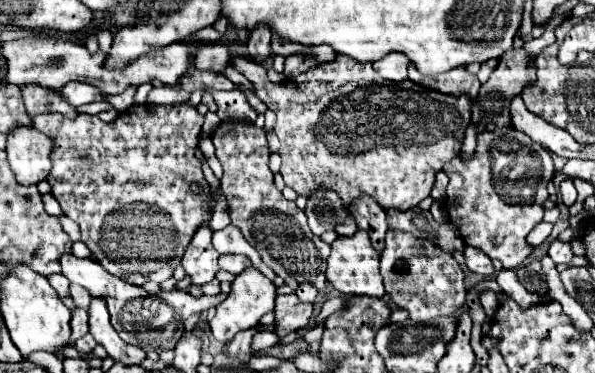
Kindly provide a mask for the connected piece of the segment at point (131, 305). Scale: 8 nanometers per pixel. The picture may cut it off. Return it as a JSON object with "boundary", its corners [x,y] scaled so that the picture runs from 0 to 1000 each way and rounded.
{"boundary":[[[108,684],[101,694],[101,710],[104,710],[104,732],[118,748],[118,759],[131,759],[155,796],[168,796],[178,807],[182,834],[185,834],[185,866],[198,887],[202,909],[215,925],[229,925],[229,930],[242,936],[245,946],[252,946],[252,941],[272,946],[272,941],[292,936],[292,925],[299,920],[299,909],[309,893],[309,861],[326,839],[339,839],[353,823],[363,823],[383,791],[383,786],[370,786],[363,796],[333,796],[329,802],[316,780],[299,780],[299,775],[269,780],[269,786],[255,791],[255,786],[245,786],[232,764],[218,764],[218,759],[192,743],[158,694],[131,694],[124,684]]]}

